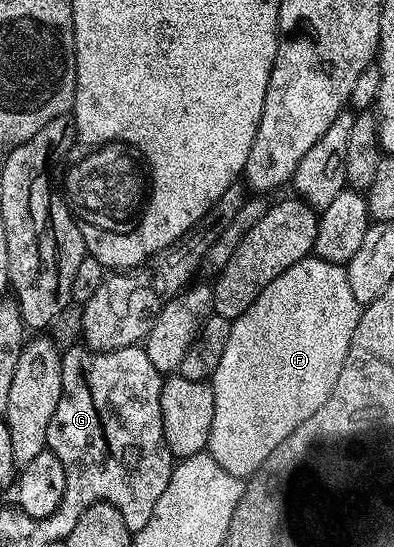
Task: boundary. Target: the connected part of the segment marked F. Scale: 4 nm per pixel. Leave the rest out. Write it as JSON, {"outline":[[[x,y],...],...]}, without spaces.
{"outline":[[[310,256],[291,264],[291,268],[287,268],[287,272],[275,276],[275,280],[271,280],[271,284],[267,284],[267,288],[263,288],[263,292],[259,292],[255,304],[251,308],[247,308],[247,312],[243,312],[243,316],[232,319],[231,338],[227,340],[223,358],[219,360],[219,366],[211,379],[215,414],[211,420],[207,452],[217,461],[219,468],[231,472],[231,476],[236,478],[248,479],[257,473],[257,469],[265,463],[267,456],[271,456],[271,452],[275,452],[275,448],[284,446],[285,441],[292,438],[293,433],[299,430],[302,424],[307,422],[313,414],[317,414],[319,408],[323,408],[327,404],[327,400],[332,398],[333,389],[339,380],[339,372],[343,372],[343,368],[346,366],[347,352],[351,348],[351,336],[362,317],[363,306],[362,303],[355,300],[355,296],[351,296],[351,284],[347,280],[345,266]]]}

